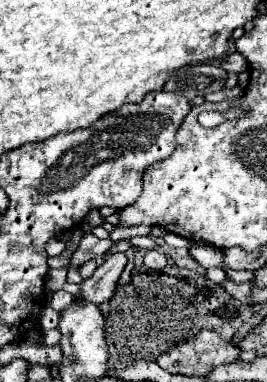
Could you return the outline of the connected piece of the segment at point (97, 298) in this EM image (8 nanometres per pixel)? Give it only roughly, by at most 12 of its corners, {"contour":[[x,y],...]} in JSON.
{"contour":[[112,254],[80,284],[94,304],[110,300],[128,262]]}

